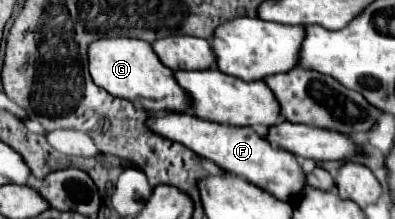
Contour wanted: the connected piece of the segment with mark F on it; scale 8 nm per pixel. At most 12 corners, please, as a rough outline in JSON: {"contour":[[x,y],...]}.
{"contour":[[188,112],[150,114],[154,134],[224,172],[292,200],[304,186],[296,156],[254,128]]}

